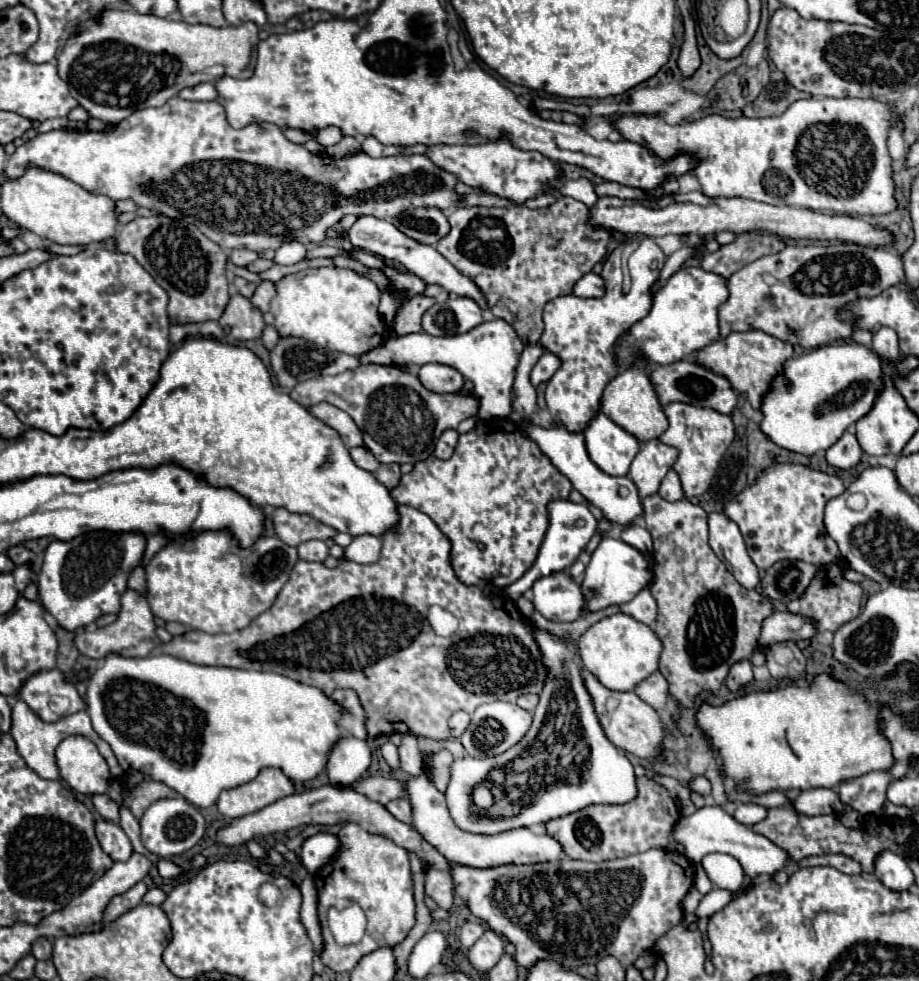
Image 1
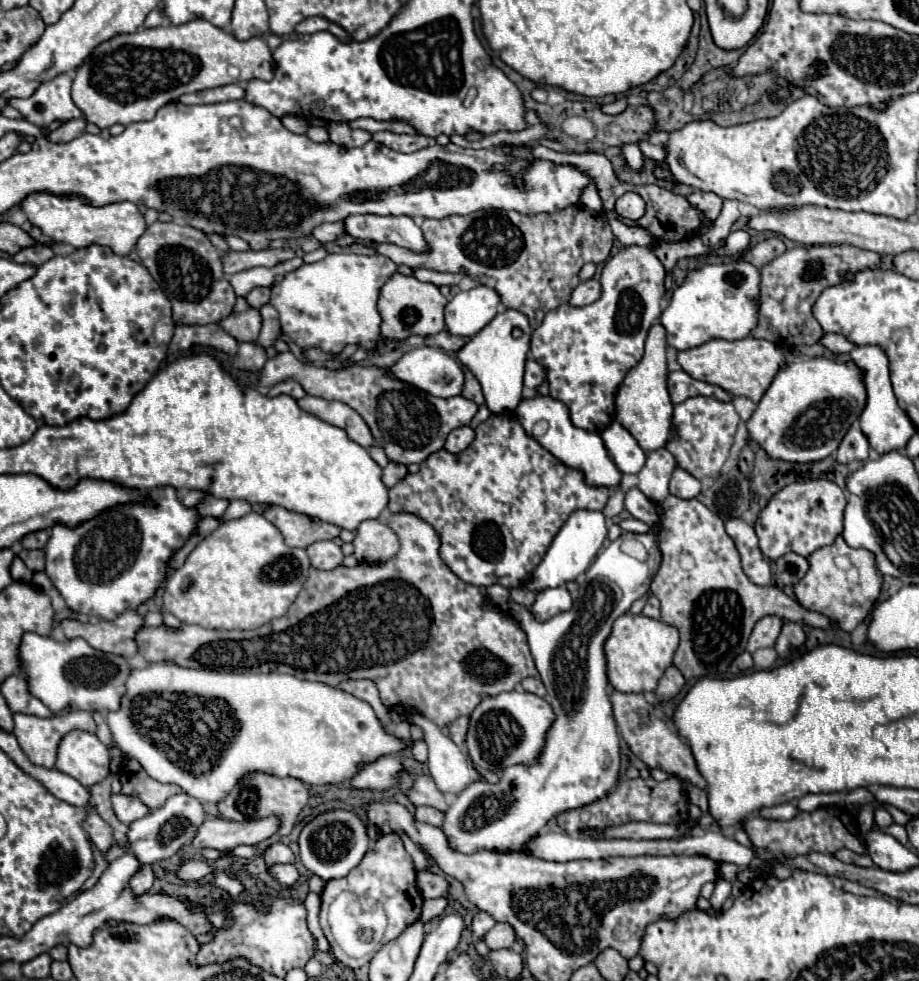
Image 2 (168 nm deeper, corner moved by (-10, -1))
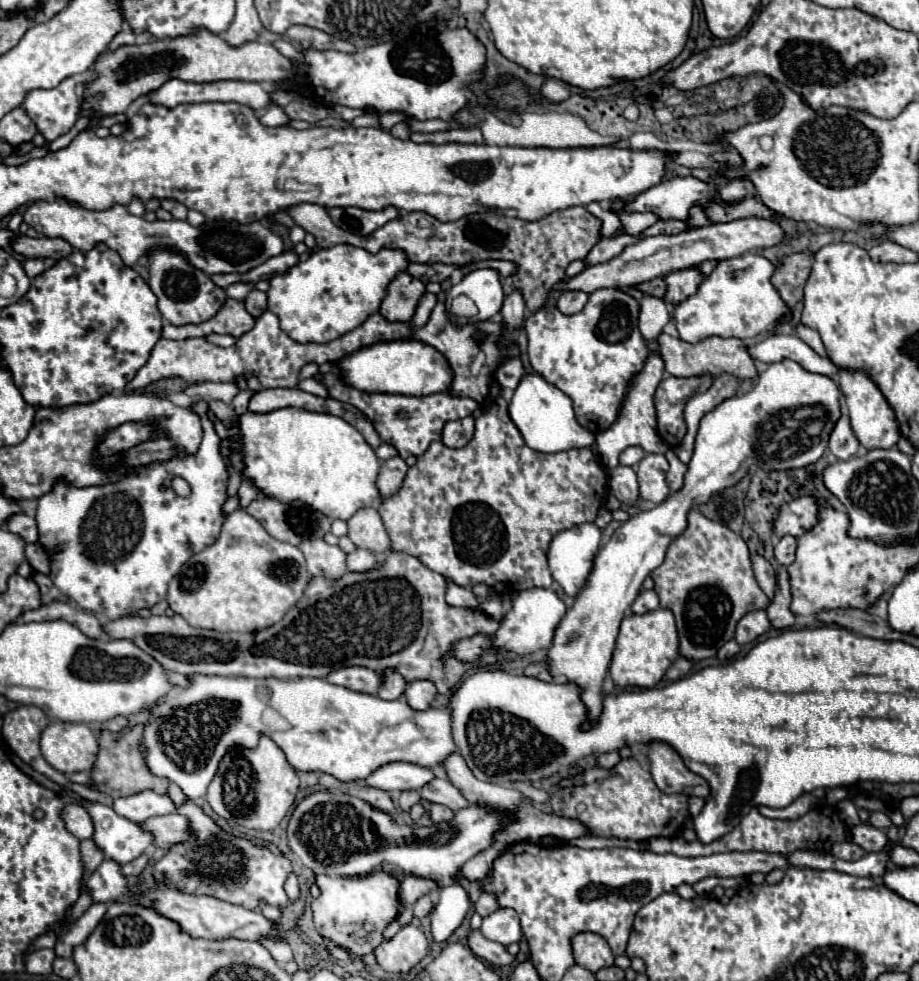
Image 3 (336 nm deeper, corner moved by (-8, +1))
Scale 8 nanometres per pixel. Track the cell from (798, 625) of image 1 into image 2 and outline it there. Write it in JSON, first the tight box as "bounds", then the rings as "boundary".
{"bounds":[748,616,782,652],"boundary":[[[778,616],[760,618],[760,622],[756,622],[756,626],[750,634],[748,652],[754,652],[758,648],[772,648],[780,634],[780,626],[782,626],[782,620]]]}

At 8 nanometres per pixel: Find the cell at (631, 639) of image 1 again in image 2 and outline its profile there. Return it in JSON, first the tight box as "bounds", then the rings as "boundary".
{"bounds":[604,614,678,692],"boundary":[[[622,614],[612,628],[604,644],[608,660],[608,680],[618,692],[654,692],[660,676],[672,664],[672,656],[678,648],[678,630],[662,620],[654,620],[642,614]]]}

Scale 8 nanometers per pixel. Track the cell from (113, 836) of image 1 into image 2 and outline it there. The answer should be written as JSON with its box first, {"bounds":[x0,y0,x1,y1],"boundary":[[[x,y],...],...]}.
{"bounds":[84,810,114,852],"boundary":[[[94,810],[88,812],[88,818],[84,820],[84,830],[88,832],[90,842],[92,842],[100,852],[106,852],[106,850],[114,844],[112,828],[110,828]]]}

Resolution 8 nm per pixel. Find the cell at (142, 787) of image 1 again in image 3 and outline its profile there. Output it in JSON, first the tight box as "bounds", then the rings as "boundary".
{"bounds":[92,724,168,798],"boundary":[[[138,724],[132,732],[124,734],[120,740],[116,740],[116,734],[112,732],[102,732],[100,736],[100,752],[92,770],[92,780],[94,788],[100,792],[106,792],[112,798],[120,796],[130,796],[138,794],[144,790],[154,790],[156,794],[168,794],[168,780],[166,778],[156,778],[148,768],[146,762],[142,760],[140,752],[140,740],[142,740],[142,724]]]}

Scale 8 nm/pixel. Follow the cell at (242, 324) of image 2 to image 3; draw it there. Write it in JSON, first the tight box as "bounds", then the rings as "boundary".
{"bounds":[162,298,254,340],"boundary":[[[228,298],[226,304],[220,308],[220,312],[202,322],[202,324],[188,324],[185,326],[172,326],[164,324],[162,336],[170,340],[184,340],[184,338],[208,336],[208,334],[230,334],[240,338],[250,328],[254,328],[254,318],[246,312],[244,304],[240,300]]]}

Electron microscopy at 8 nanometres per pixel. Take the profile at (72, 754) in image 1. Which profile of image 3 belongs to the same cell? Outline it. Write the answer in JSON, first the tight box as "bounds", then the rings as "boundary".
{"bounds":[40,720,98,774],"boundary":[[[54,720],[40,740],[46,762],[62,774],[90,772],[98,754],[98,740],[88,724]]]}

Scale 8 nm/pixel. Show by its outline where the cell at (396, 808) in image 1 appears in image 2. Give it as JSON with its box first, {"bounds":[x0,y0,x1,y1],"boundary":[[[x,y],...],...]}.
{"bounds":[414,806,444,826],"boundary":[[[418,806],[414,816],[416,816],[416,820],[432,824],[432,826],[440,826],[442,820],[444,820],[444,812],[440,812],[440,810],[432,808],[432,806]]]}

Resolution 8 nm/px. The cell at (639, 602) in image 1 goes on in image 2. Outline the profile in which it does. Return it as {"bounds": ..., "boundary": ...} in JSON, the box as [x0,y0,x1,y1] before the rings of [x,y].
{"bounds":[642,596,660,620],"boundary":[[[650,596],[650,598],[648,598],[648,602],[646,602],[642,614],[648,616],[648,618],[656,618],[656,620],[660,618],[660,602],[658,602],[656,596]]]}

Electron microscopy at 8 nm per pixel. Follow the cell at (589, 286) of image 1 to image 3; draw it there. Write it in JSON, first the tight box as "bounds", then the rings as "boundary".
{"bounds":[558,290,588,314],"boundary":[[[568,290],[568,292],[562,292],[562,296],[558,300],[558,308],[564,314],[574,314],[574,312],[580,312],[586,302],[588,302],[588,294],[586,292],[582,292],[582,290]]]}

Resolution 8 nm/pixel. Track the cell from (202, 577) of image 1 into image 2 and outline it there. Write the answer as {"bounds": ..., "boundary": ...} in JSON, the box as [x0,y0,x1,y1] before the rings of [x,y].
{"bounds":[162,512,310,630],"boundary":[[[250,512],[238,520],[224,522],[190,552],[184,566],[180,566],[166,582],[162,596],[164,610],[172,612],[180,622],[198,624],[202,628],[254,630],[288,612],[308,578],[308,568],[310,560],[306,550],[286,546],[280,530],[274,524],[270,524],[258,512]]]}

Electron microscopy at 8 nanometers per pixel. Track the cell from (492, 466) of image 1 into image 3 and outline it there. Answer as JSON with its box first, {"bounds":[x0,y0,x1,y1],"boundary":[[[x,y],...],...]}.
{"bounds":[378,398,608,596],"boundary":[[[496,398],[486,410],[484,414],[476,420],[476,434],[474,438],[464,446],[464,448],[458,448],[458,450],[452,450],[452,448],[446,448],[442,442],[434,442],[430,444],[430,448],[418,456],[418,462],[416,466],[408,468],[408,474],[404,478],[404,484],[402,488],[392,494],[392,496],[386,496],[380,500],[378,504],[378,512],[384,520],[384,526],[388,530],[388,536],[392,540],[392,550],[398,550],[398,552],[410,552],[412,556],[418,556],[428,568],[432,568],[434,572],[450,578],[454,584],[458,586],[464,586],[464,588],[470,588],[474,584],[488,584],[490,590],[498,596],[512,596],[520,590],[526,590],[526,588],[534,588],[534,586],[542,586],[542,588],[548,588],[552,584],[552,576],[546,568],[546,548],[552,540],[554,534],[558,534],[560,530],[566,530],[566,528],[572,528],[574,524],[582,524],[586,520],[594,520],[600,506],[602,506],[602,500],[604,500],[604,492],[608,488],[608,474],[606,470],[602,468],[602,464],[598,462],[596,454],[590,450],[590,448],[580,448],[580,450],[566,450],[566,452],[556,452],[556,454],[542,454],[542,452],[536,452],[532,448],[528,448],[524,444],[524,438],[520,434],[520,430],[516,428],[516,424],[512,422],[510,414],[508,414],[508,404],[504,398]]]}

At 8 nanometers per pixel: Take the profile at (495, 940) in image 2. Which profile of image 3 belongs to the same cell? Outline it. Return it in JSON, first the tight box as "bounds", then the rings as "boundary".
{"bounds":[480,908,522,946],"boundary":[[[500,908],[494,914],[486,916],[480,932],[484,934],[484,938],[500,942],[504,946],[508,946],[512,942],[520,942],[520,938],[522,938],[518,914],[510,908]]]}

